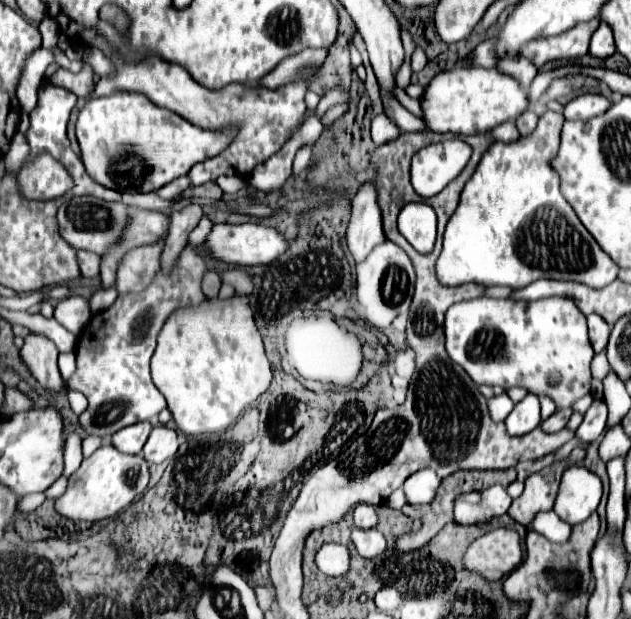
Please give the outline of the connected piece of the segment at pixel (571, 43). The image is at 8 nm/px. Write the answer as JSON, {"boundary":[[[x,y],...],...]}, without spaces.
{"boundary":[[[599,20],[583,24],[583,26],[575,26],[575,30],[569,30],[567,34],[559,34],[559,38],[531,42],[531,46],[523,50],[523,56],[535,62],[535,66],[539,68],[549,60],[585,56],[589,50],[589,38],[597,26],[599,26]]]}

